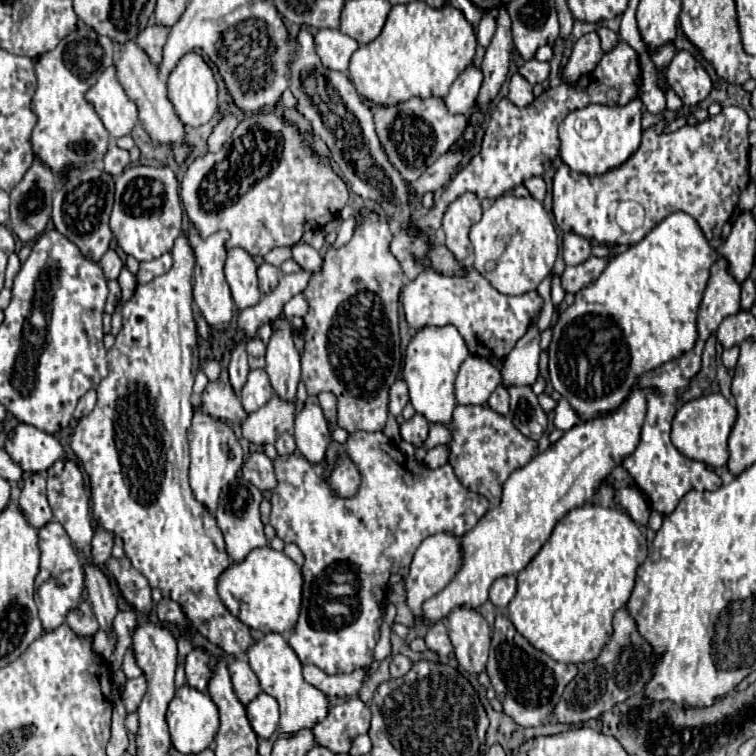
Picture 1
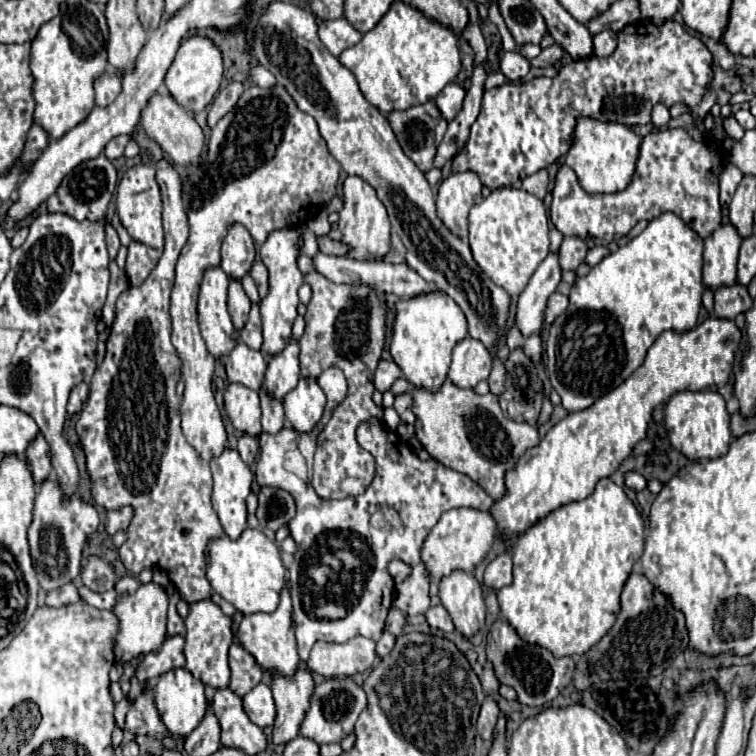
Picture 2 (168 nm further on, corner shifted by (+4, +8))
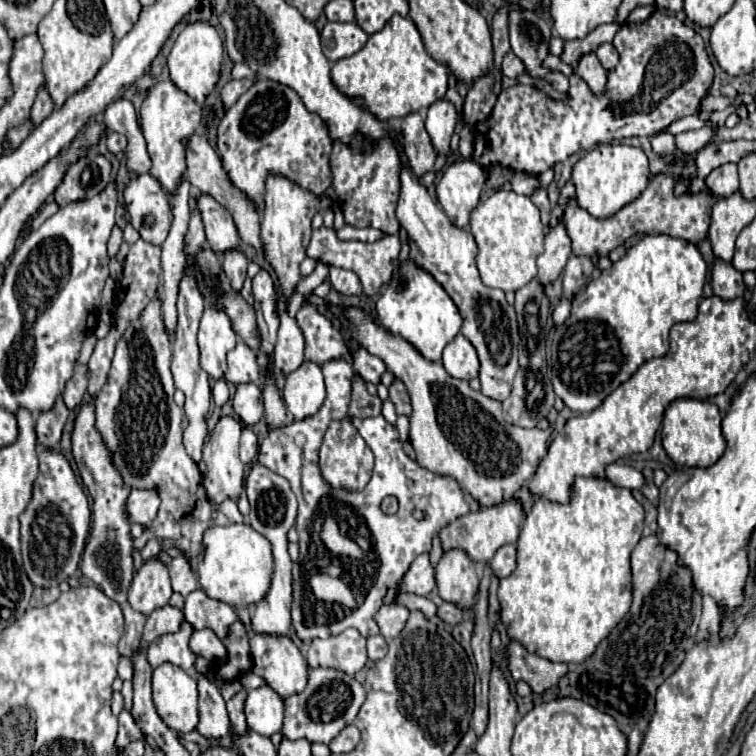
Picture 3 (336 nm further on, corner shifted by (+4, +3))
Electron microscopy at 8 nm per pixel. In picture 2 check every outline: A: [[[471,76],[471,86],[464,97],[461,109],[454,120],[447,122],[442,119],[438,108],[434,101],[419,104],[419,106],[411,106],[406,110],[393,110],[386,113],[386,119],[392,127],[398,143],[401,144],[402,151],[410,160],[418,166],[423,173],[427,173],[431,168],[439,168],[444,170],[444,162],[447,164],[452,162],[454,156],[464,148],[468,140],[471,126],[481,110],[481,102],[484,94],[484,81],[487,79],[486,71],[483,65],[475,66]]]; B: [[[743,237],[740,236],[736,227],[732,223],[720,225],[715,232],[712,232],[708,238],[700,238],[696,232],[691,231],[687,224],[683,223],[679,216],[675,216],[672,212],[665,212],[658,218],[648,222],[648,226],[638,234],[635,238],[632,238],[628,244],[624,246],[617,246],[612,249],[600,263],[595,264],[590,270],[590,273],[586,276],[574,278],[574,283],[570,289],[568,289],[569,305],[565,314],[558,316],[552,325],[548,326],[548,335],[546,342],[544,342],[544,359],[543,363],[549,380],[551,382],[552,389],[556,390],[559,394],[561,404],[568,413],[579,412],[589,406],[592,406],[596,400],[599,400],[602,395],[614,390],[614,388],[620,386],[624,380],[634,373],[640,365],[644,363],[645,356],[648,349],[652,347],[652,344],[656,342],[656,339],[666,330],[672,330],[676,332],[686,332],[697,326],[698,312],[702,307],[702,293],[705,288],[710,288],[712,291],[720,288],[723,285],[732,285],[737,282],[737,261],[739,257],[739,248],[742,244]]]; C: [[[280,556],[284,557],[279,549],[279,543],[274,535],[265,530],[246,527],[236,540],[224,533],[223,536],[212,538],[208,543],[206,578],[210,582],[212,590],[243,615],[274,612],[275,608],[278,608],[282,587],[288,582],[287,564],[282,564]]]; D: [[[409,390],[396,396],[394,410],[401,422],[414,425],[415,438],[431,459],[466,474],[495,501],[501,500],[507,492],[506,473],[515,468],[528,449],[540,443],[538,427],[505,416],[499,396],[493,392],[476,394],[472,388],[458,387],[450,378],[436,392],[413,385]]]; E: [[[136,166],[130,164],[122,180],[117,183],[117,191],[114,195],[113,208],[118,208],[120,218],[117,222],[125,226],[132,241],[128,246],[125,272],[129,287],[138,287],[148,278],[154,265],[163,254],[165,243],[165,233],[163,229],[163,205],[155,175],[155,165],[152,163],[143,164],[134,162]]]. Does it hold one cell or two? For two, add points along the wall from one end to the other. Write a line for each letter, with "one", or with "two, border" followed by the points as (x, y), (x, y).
A: two, border (447, 122), (433, 159), (435, 166)
B: two, border (703, 239), (702, 283), (706, 287)
C: one
D: two, border (409, 392), (411, 396), (411, 412), (414, 416), (413, 423)
E: two, border (132, 240), (142, 241), (162, 251)

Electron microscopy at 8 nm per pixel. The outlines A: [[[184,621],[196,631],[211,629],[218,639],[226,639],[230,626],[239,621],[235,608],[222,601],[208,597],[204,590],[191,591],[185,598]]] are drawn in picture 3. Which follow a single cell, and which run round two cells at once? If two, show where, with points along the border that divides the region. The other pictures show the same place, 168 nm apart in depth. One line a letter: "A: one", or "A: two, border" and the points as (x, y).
A: one

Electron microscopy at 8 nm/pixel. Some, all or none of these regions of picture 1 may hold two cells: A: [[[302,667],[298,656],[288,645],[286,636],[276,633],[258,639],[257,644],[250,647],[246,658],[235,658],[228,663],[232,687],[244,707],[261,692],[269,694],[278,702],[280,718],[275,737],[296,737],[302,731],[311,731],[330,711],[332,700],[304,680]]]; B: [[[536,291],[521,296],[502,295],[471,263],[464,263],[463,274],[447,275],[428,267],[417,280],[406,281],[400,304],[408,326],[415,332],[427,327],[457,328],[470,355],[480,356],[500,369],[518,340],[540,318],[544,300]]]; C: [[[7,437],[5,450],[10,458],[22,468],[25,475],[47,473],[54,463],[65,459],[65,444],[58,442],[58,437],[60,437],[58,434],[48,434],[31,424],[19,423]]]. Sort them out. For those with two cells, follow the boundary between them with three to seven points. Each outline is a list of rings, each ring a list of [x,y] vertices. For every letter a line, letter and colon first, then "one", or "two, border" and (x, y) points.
A: two, border (246, 658), (255, 675), (263, 691)
B: one
C: one

